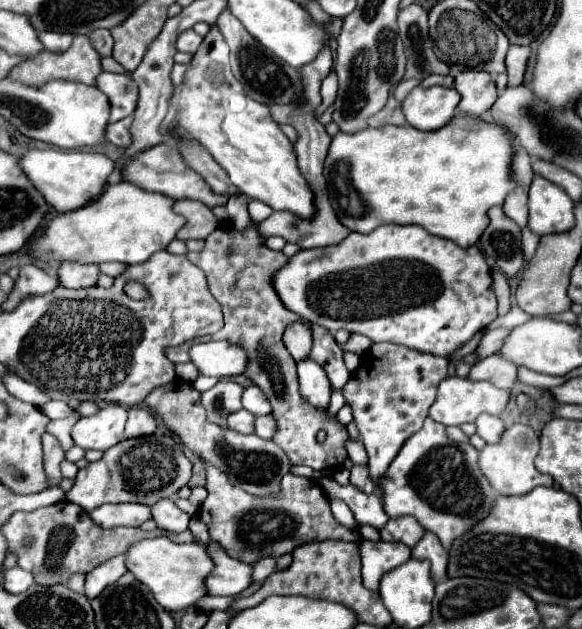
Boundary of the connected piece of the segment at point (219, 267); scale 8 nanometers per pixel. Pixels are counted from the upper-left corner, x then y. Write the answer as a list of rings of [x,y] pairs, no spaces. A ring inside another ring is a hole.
[[[254,222],[246,230],[236,230],[232,224],[220,226],[214,230],[214,234],[210,234],[210,238],[206,238],[202,252],[188,252],[188,260],[204,270],[212,296],[222,304],[224,326],[210,336],[166,348],[166,356],[174,364],[190,362],[190,346],[206,340],[228,340],[236,346],[242,346],[248,354],[248,368],[244,376],[260,386],[268,396],[268,402],[272,404],[272,416],[278,426],[272,440],[288,454],[290,462],[304,464],[314,470],[324,466],[334,466],[334,470],[342,468],[348,458],[344,442],[350,438],[346,426],[342,426],[338,420],[332,420],[324,410],[316,410],[314,406],[306,404],[306,400],[302,400],[298,392],[296,360],[282,342],[284,328],[302,320],[298,314],[282,306],[278,294],[272,288],[272,274],[284,266],[288,258],[282,252],[274,252],[266,246],[266,238],[258,232],[258,224]],[[226,254],[230,256],[226,258]]]

